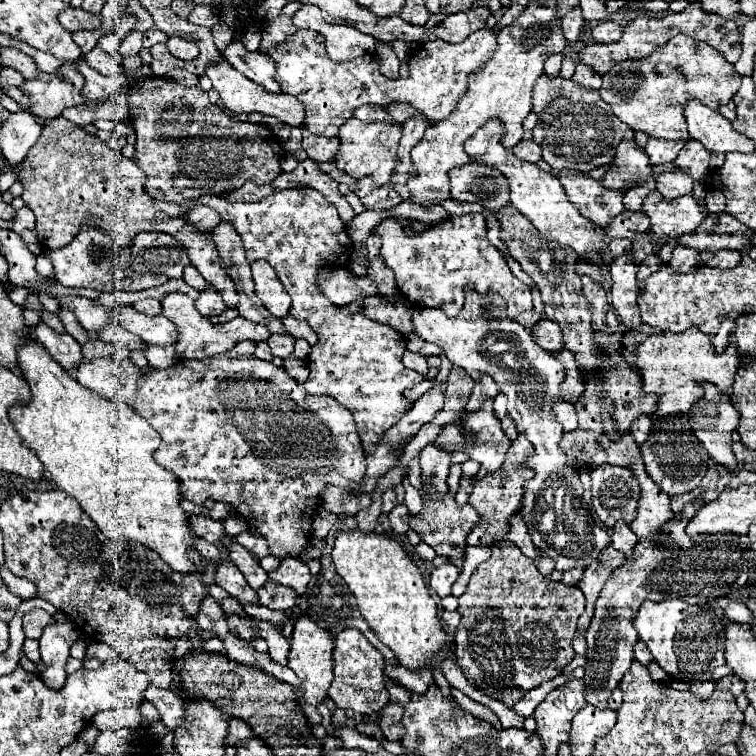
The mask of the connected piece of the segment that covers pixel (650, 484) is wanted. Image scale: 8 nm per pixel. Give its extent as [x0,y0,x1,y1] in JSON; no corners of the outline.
[627,456,673,540]

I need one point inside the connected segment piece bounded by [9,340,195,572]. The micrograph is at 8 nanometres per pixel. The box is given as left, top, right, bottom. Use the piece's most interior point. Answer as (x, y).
(101, 452)

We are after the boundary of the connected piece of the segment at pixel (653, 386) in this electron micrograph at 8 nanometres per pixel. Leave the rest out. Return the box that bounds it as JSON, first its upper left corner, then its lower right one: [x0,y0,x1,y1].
[633,328,739,418]

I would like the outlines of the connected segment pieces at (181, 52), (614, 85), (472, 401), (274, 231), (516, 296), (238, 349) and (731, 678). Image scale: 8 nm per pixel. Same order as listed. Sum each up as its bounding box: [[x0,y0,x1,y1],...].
[[165,36,199,62],[601,34,741,140],[467,376,497,412],[155,186,423,454],[375,214,533,319],[227,340,255,358],[715,674,745,696]]

